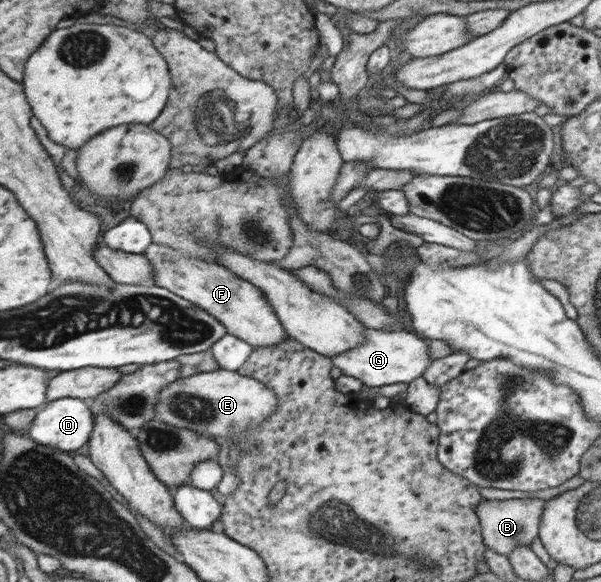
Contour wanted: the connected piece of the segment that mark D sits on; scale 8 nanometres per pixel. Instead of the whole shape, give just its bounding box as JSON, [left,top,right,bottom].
[28,398,95,453]

